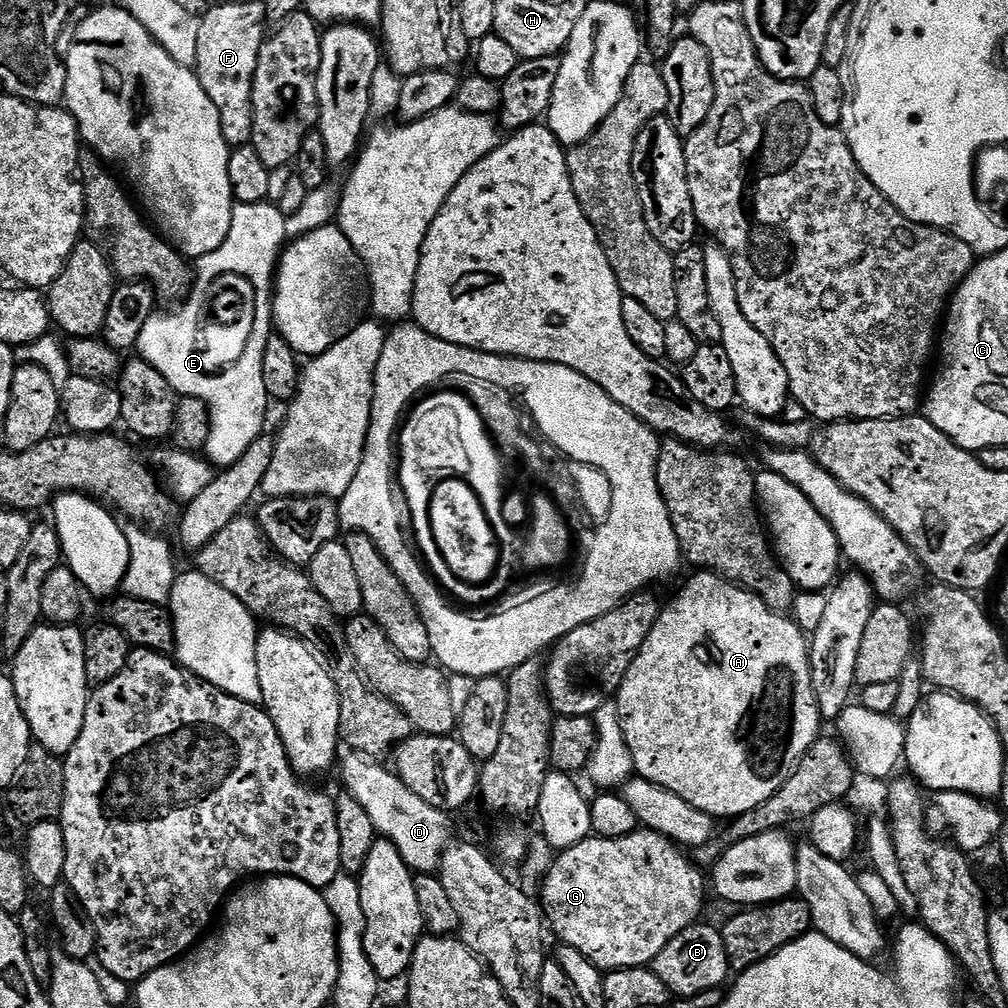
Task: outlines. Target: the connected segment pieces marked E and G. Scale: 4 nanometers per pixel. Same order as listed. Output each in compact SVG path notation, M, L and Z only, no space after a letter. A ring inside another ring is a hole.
M233 203L230 234L226 234L226 242L222 242L218 250L195 261L195 275L199 279L201 276L204 282L197 283L196 290L188 293L177 307L181 307L177 312L157 311L150 322L146 322L136 343L139 355L157 368L158 374L170 382L177 394L202 398L202 402L208 404L212 426L203 451L207 459L220 470L228 469L234 462L238 462L238 458L242 458L242 454L246 454L246 450L250 450L250 446L265 431L264 419L268 416L270 397L266 382L262 382L262 354L269 336L274 332L274 273L288 239L285 216L275 203ZM204 306L208 306L208 316L220 316L222 308L232 308L232 314L236 308L244 308L240 314L250 312L252 316L244 316L244 322L258 322L252 342L248 343L247 355L240 355L235 367L226 374L223 373L223 360L220 358L223 354L221 347L214 342L208 346L208 336L204 330L206 316L204 312L200 313Z
M637 830L617 840L587 838L578 842L577 845L570 846L557 855L556 861L552 864L550 874L544 880L542 912L546 917L547 927L551 931L552 928L556 931L557 941L560 944L569 944L574 946L574 950L582 950L582 954L586 954L586 958L593 960L601 970L642 968L651 965L652 960L658 958L658 954L662 954L662 950L666 946L666 942L670 942L670 938L682 934L684 928L689 928L690 925L697 923L701 919L700 911L704 908L704 882L706 886L706 876L689 857L688 861L683 854L685 855L667 836L660 836L657 832L649 832L647 830Z

